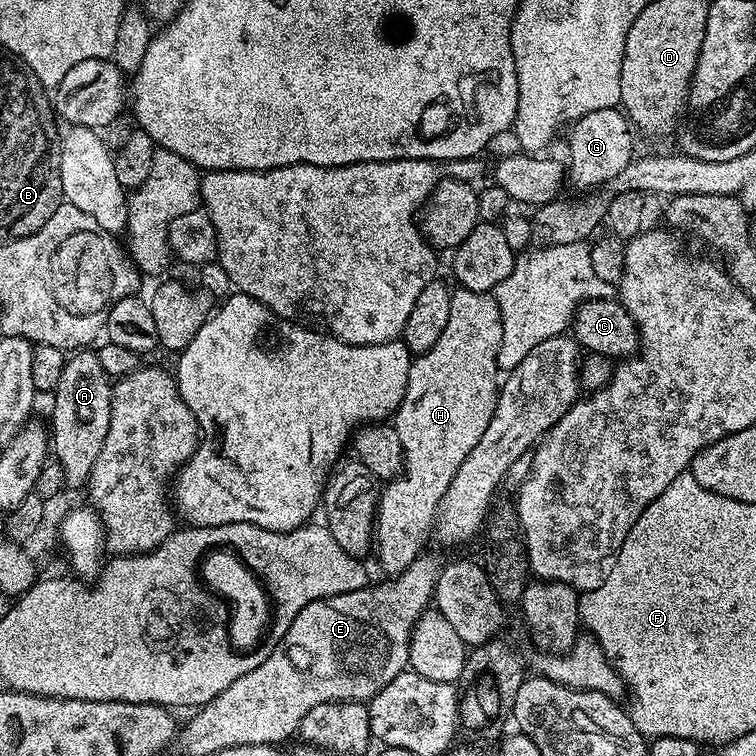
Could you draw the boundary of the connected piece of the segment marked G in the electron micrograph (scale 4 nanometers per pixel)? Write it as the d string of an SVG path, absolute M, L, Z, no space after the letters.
M619 107L607 108L606 110L594 110L594 114L586 114L581 120L575 121L571 125L572 133L568 136L568 156L572 159L570 164L570 180L577 184L580 190L591 190L595 186L613 178L614 174L619 174L626 165L634 159L632 152L632 136L634 128L629 123L628 117Z

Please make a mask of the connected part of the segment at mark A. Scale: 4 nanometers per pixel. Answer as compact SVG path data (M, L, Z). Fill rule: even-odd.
M79 349L65 361L62 376L52 394L54 406L50 423L50 448L53 457L58 458L56 464L68 490L83 489L87 485L109 432L111 383L101 368L99 355L95 351L88 351L92 350Z

